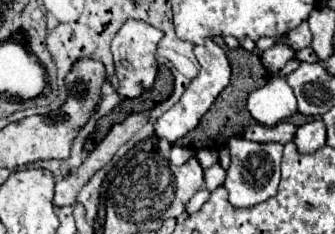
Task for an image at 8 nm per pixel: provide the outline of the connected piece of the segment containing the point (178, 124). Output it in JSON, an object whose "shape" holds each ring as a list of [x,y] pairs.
{"shape":[[[208,38],[202,46],[194,46],[194,56],[200,62],[200,72],[198,76],[190,82],[190,86],[186,88],[186,92],[182,94],[180,102],[174,104],[168,112],[164,112],[158,120],[156,120],[156,136],[158,138],[166,138],[168,142],[176,142],[178,138],[182,138],[184,134],[188,134],[198,122],[200,118],[206,114],[206,110],[212,106],[212,102],[216,100],[216,96],[228,86],[230,82],[230,62],[224,54],[224,50],[212,40]]]}

